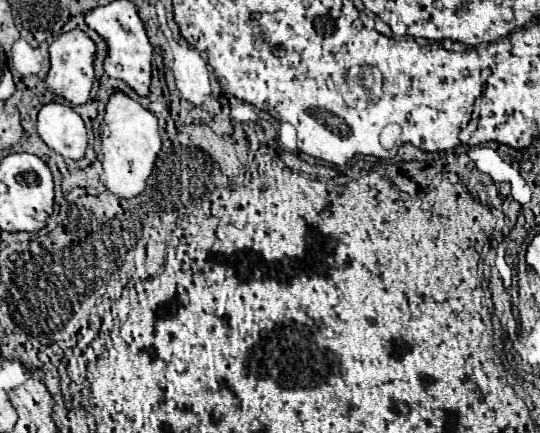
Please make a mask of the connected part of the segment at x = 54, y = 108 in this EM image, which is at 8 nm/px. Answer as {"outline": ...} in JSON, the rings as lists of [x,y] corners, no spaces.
{"outline":[[[49,102],[39,110],[37,132],[41,140],[63,158],[79,160],[87,148],[87,130],[81,116],[63,102]]]}

